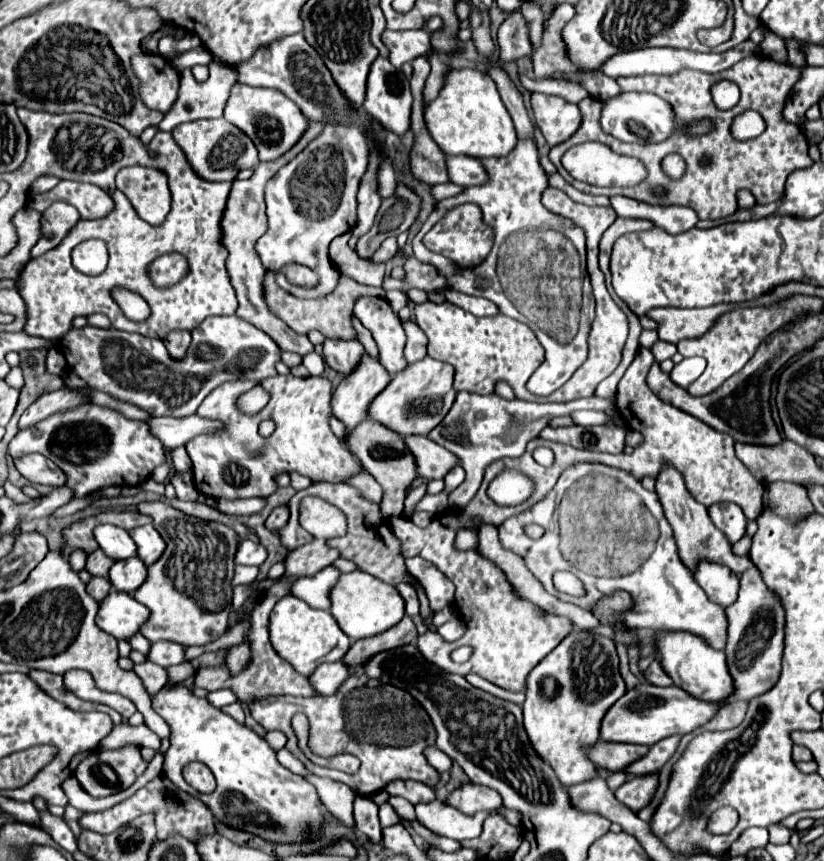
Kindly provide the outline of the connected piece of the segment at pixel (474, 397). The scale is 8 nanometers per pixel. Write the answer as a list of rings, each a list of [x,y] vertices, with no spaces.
[[[459,392],[453,408],[443,418],[443,422],[433,428],[427,436],[441,444],[443,448],[455,452],[455,456],[461,460],[467,478],[463,484],[459,484],[455,490],[449,492],[449,506],[451,508],[463,508],[479,490],[483,480],[483,470],[493,460],[505,458],[505,456],[521,456],[525,452],[525,446],[529,440],[537,438],[541,428],[547,426],[547,422],[555,416],[569,416],[575,410],[605,410],[613,406],[611,400],[601,400],[597,396],[591,398],[579,398],[571,402],[553,402],[553,404],[539,404],[539,402],[525,402],[525,400],[505,400],[497,394],[481,396],[473,392]]]

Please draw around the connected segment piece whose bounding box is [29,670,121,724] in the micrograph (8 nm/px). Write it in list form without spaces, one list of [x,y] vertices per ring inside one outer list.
[[[33,670],[29,676],[31,676],[41,688],[45,688],[45,692],[47,692],[51,698],[63,702],[63,704],[69,706],[71,710],[79,710],[79,712],[81,712],[81,710],[83,710],[83,712],[99,710],[99,712],[107,712],[115,724],[121,722],[121,714],[115,712],[113,708],[109,708],[109,706],[105,706],[105,704],[85,702],[85,700],[73,696],[73,692],[69,692],[69,690],[65,688],[63,676],[61,676],[61,674],[51,674],[51,672],[43,672],[43,670]]]

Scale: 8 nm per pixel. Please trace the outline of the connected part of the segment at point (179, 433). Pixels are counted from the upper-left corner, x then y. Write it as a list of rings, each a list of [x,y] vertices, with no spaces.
[[[195,416],[189,418],[149,418],[147,420],[153,436],[157,436],[161,440],[161,444],[165,448],[177,448],[181,444],[187,444],[191,438],[199,436],[199,434],[207,434],[207,432],[215,432],[221,424],[213,422],[213,420],[205,420]]]

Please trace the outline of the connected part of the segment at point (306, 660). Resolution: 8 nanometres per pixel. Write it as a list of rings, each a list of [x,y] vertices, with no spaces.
[[[285,596],[275,604],[269,620],[269,632],[275,652],[303,676],[309,676],[323,662],[341,660],[351,646],[349,638],[327,610],[313,610],[295,596]]]

